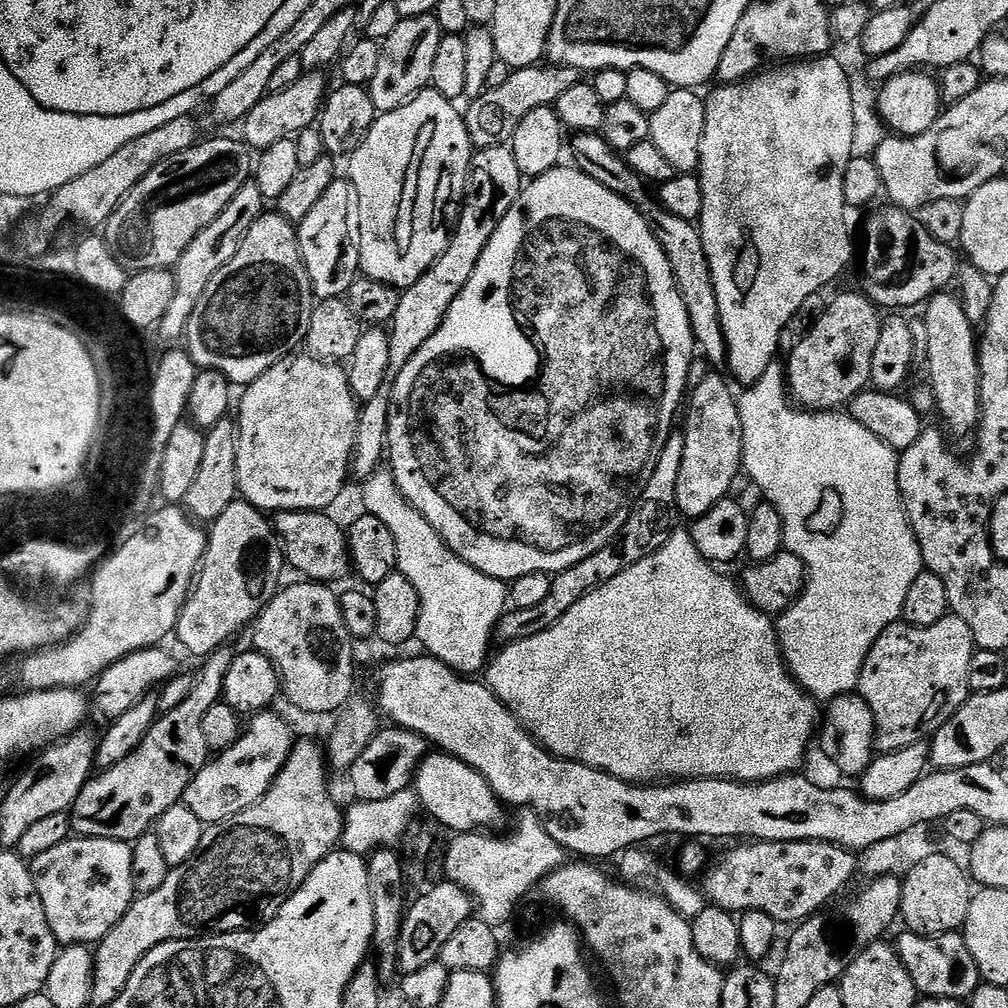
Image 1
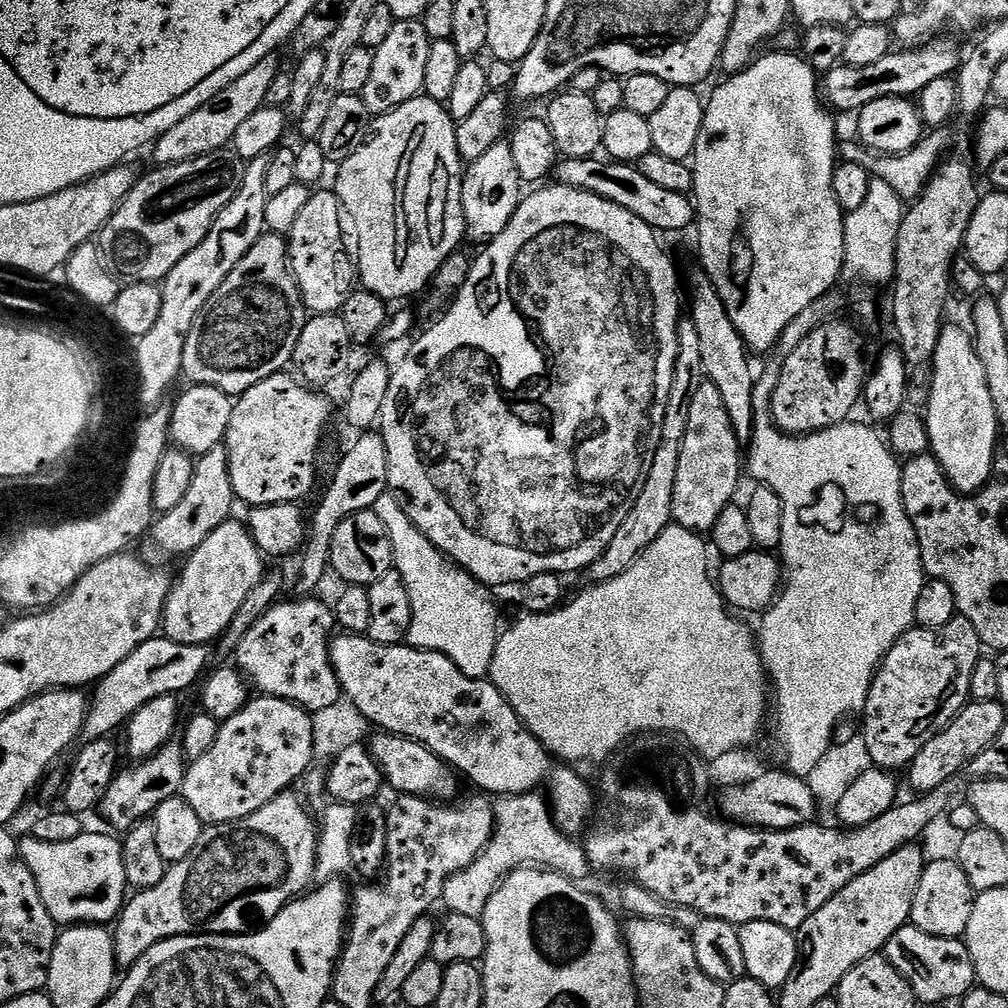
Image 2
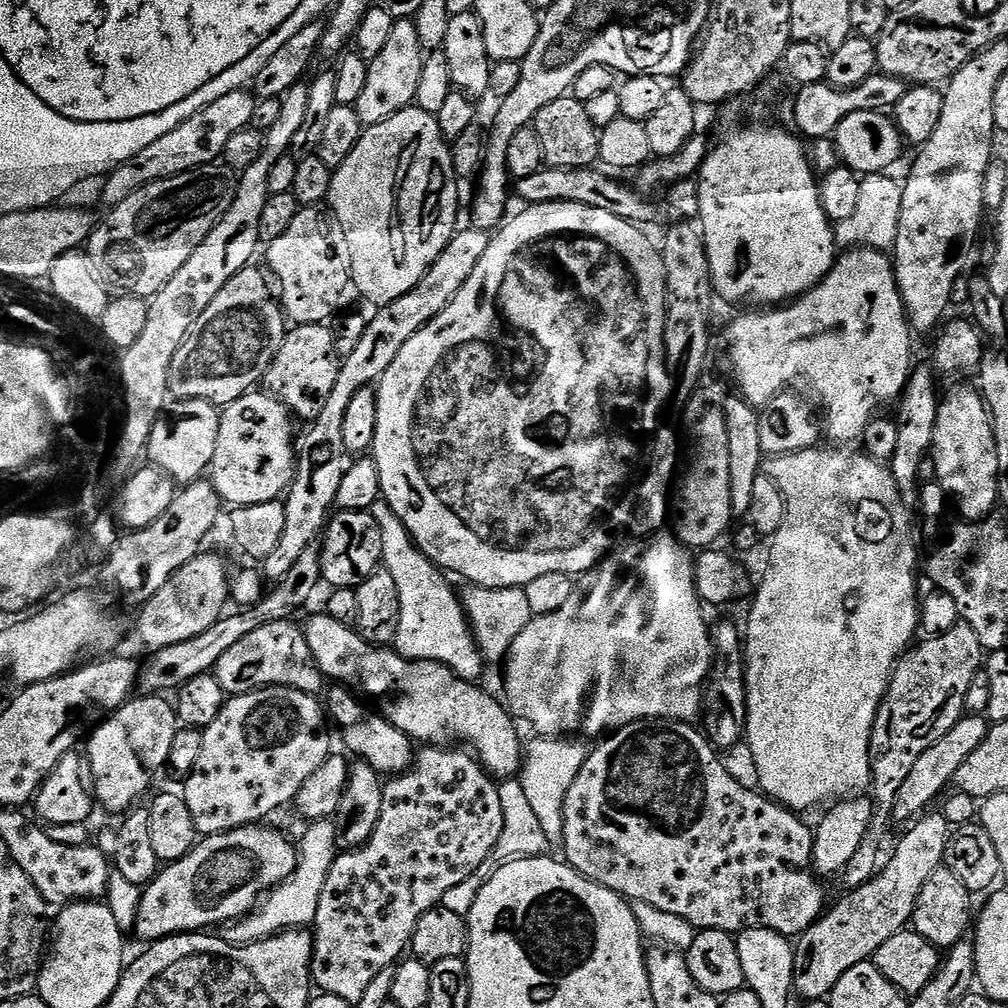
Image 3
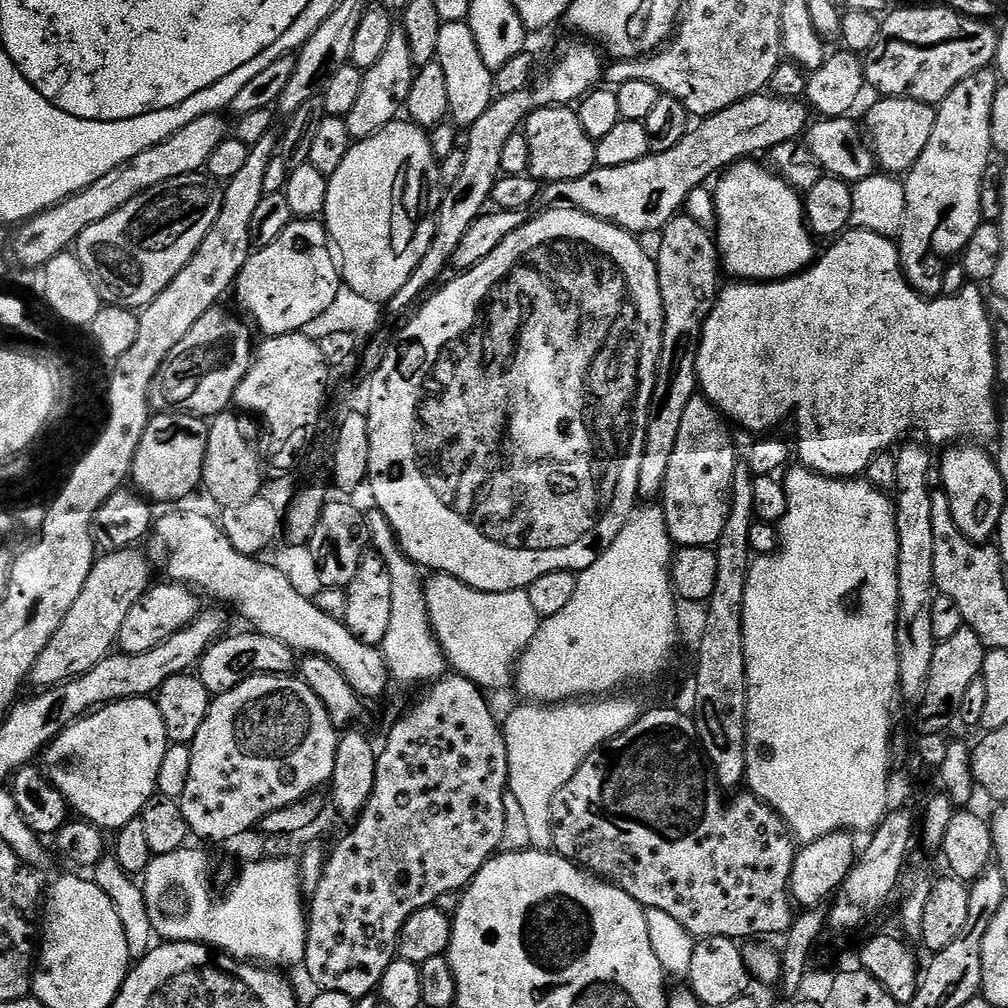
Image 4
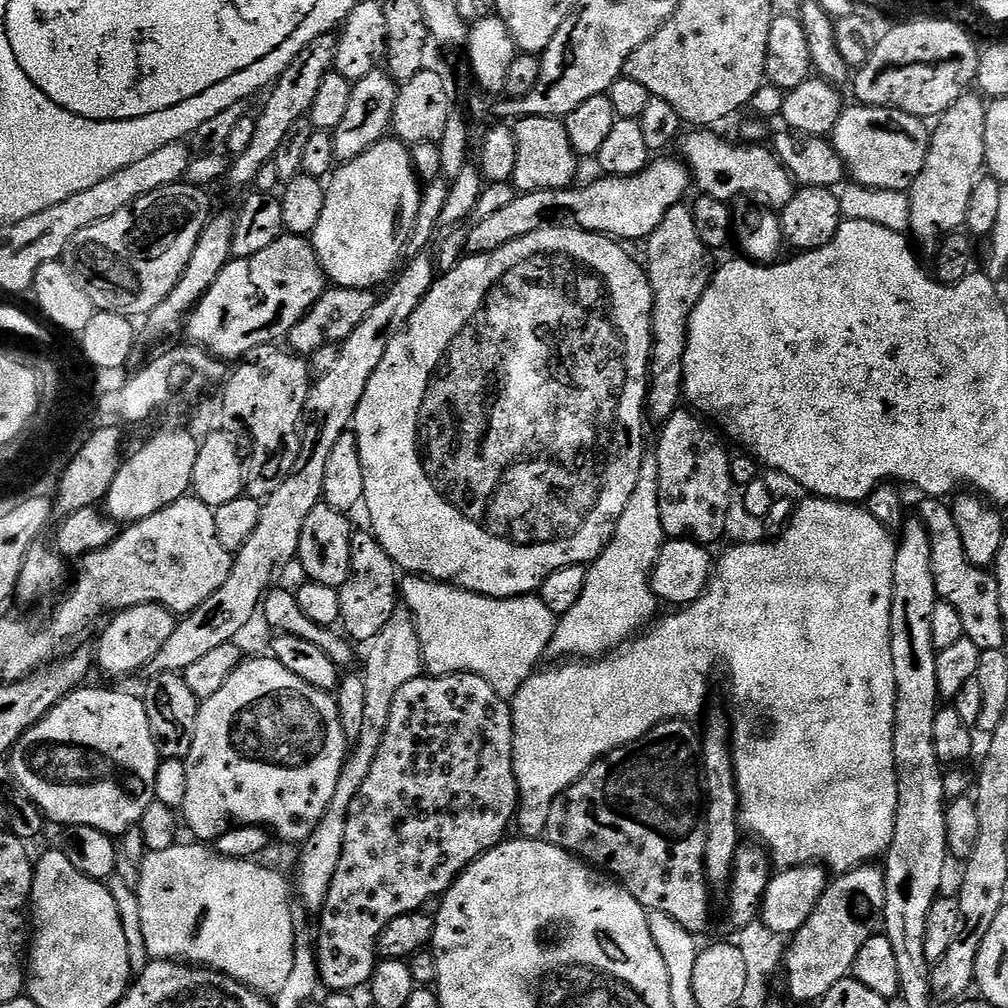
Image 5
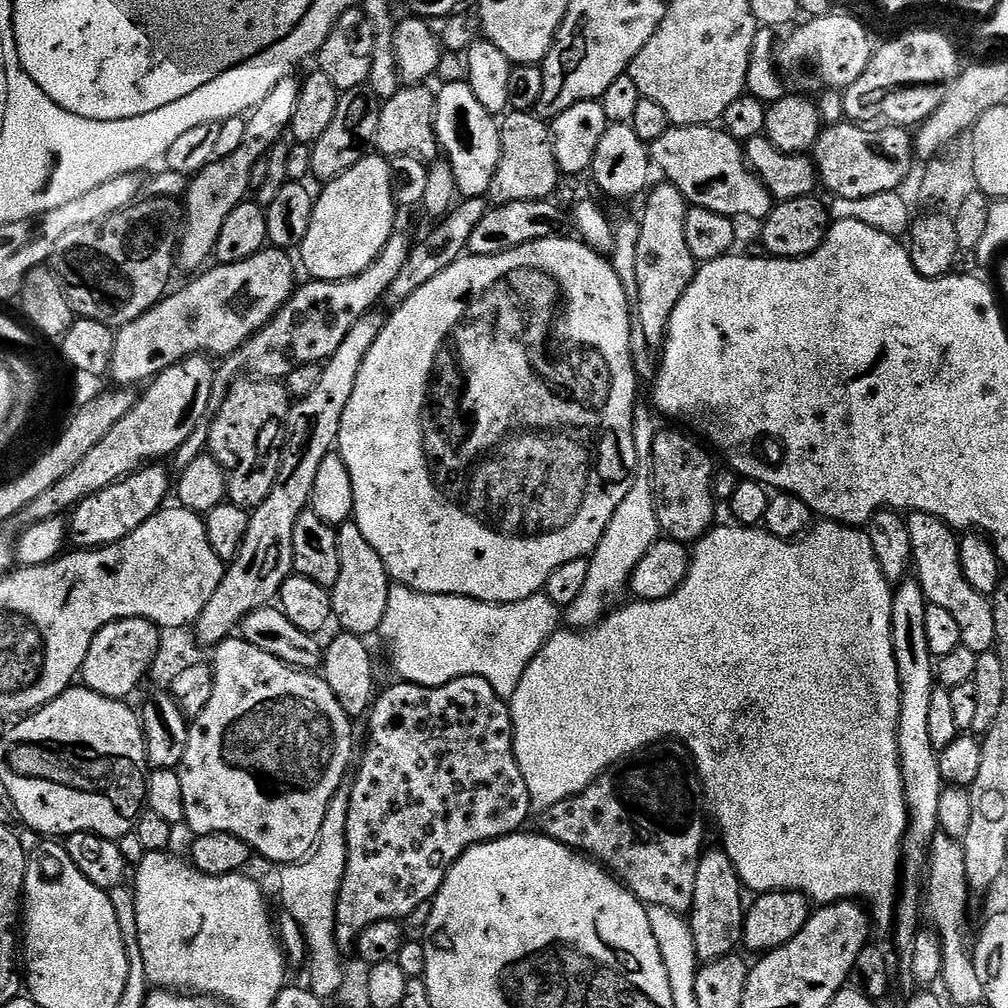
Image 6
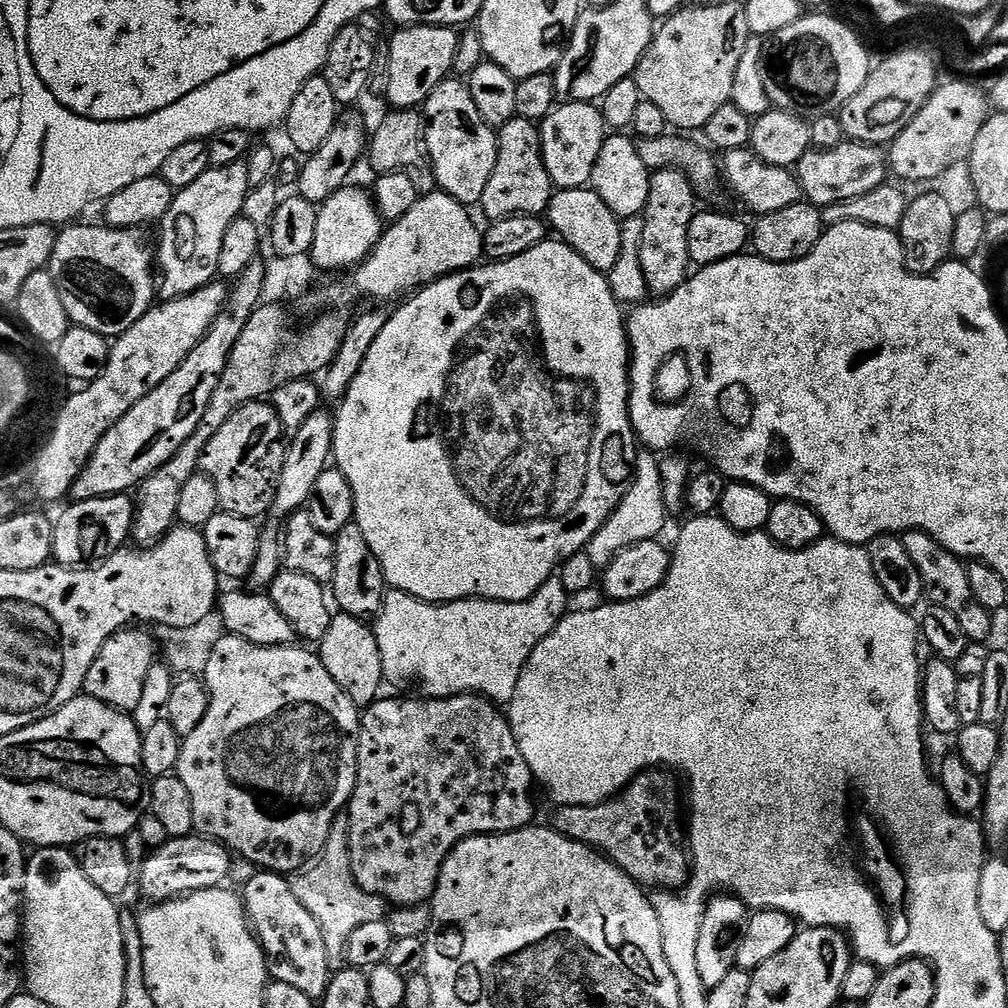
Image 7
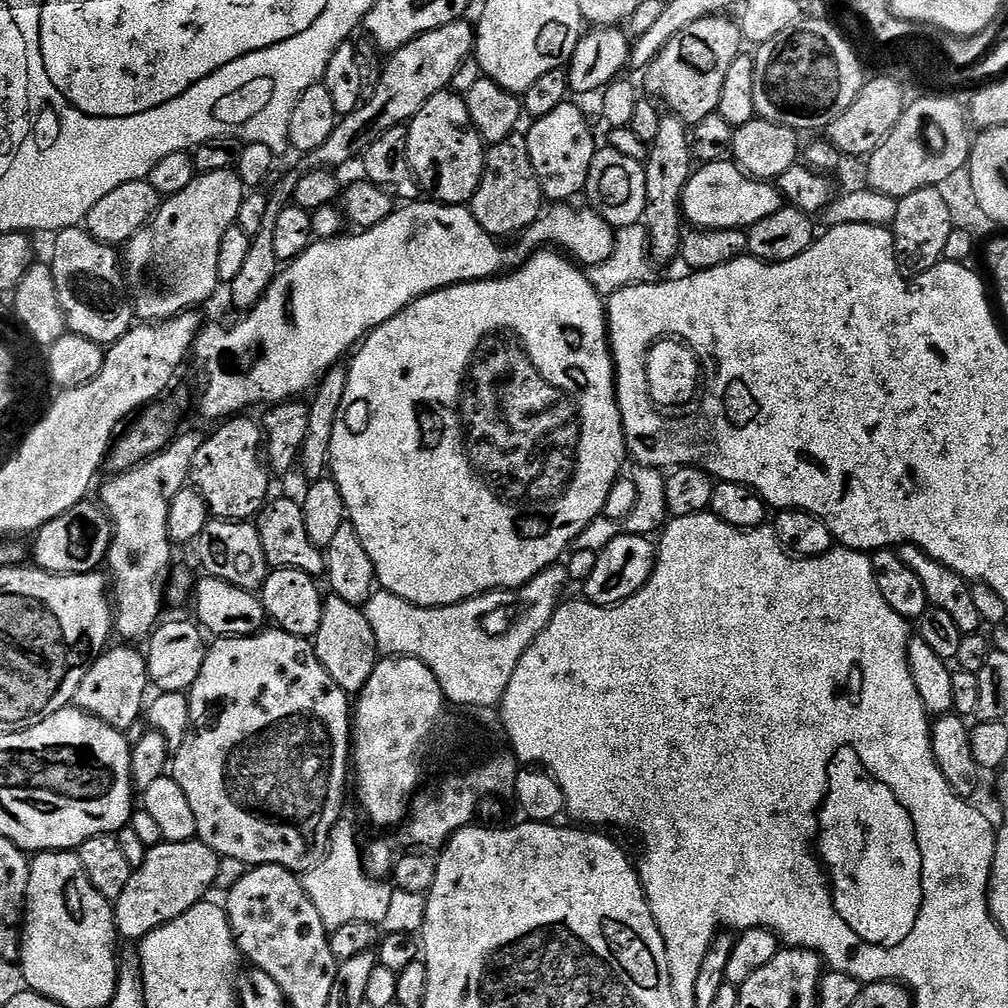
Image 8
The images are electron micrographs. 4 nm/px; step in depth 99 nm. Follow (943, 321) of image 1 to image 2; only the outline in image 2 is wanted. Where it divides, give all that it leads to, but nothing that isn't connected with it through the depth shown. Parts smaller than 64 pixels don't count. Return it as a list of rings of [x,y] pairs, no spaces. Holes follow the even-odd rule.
[[[948,323],[941,327],[928,390],[926,423],[931,455],[940,463],[944,476],[957,492],[975,494],[987,488],[993,479],[996,439],[1002,435],[1002,429],[994,410],[994,398],[990,398],[982,361],[978,359],[975,339],[967,327]]]

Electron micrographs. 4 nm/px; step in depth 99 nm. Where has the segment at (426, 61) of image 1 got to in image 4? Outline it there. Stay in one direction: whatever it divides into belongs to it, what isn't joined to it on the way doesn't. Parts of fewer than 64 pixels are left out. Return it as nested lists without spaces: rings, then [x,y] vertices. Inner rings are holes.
[[[403,26],[393,27],[386,50],[378,57],[378,62],[374,62],[374,66],[363,69],[358,98],[355,99],[348,116],[344,117],[353,141],[365,140],[378,134],[378,130],[382,130],[401,115],[402,109],[407,105],[410,86],[414,82],[417,71],[417,64],[411,57],[410,41],[406,30]]]

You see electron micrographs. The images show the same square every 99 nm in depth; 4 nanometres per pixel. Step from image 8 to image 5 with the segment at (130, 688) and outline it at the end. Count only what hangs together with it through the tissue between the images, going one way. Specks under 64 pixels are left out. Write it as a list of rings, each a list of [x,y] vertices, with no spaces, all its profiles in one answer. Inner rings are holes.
[[[143,604],[125,608],[115,613],[100,636],[100,645],[95,645],[94,660],[108,676],[132,676],[135,672],[144,672],[146,665],[170,642],[178,623],[177,617],[169,608],[160,604]]]

